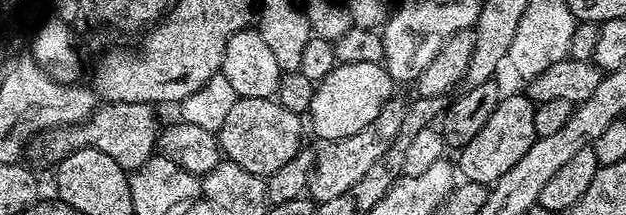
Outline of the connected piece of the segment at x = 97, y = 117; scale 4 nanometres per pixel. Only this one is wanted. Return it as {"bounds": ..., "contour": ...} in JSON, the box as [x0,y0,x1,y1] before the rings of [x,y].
{"bounds":[36,102,160,172],"contour":[[[107,102],[99,105],[85,122],[45,130],[43,134],[38,135],[36,139],[38,154],[44,161],[57,164],[80,148],[96,148],[100,152],[108,152],[108,156],[112,156],[112,160],[116,160],[120,168],[127,172],[136,171],[148,159],[155,157],[158,150],[160,123],[158,124],[154,110],[155,107],[149,102],[144,104]]]}

